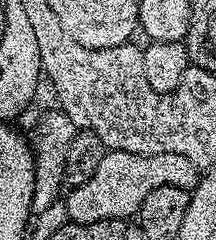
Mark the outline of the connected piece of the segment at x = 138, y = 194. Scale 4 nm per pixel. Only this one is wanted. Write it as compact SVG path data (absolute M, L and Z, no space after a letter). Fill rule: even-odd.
M105 151L98 170L94 170L94 178L90 182L82 182L82 186L72 188L68 196L67 219L74 224L89 224L99 220L124 220L128 215L139 213L140 203L150 194L150 190L158 190L158 186L178 186L193 189L198 179L198 169L180 154L154 154L139 156L133 152Z

